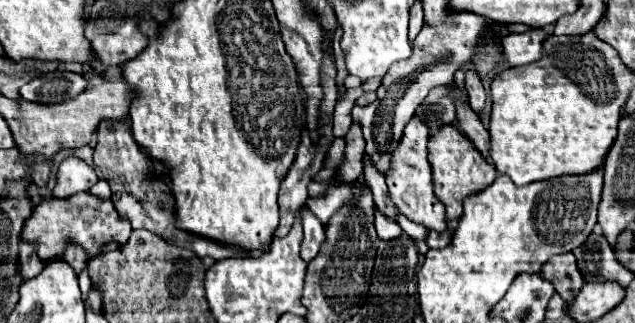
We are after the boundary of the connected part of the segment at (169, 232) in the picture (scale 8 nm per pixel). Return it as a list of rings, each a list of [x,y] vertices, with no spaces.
[[[124,118],[120,124],[118,122],[100,122],[98,130],[98,146],[94,152],[94,164],[102,170],[104,180],[112,188],[112,202],[114,208],[120,212],[120,216],[128,216],[132,222],[132,228],[146,228],[168,242],[192,250],[206,268],[210,268],[216,260],[220,258],[232,258],[232,256],[256,256],[252,250],[242,250],[236,246],[224,246],[222,242],[214,242],[212,238],[202,238],[194,236],[190,232],[178,230],[176,226],[176,214],[174,214],[174,196],[170,196],[170,182],[168,178],[160,178],[156,182],[156,176],[150,174],[148,164],[150,158],[148,154],[134,142],[132,130],[130,130],[130,120]]]

